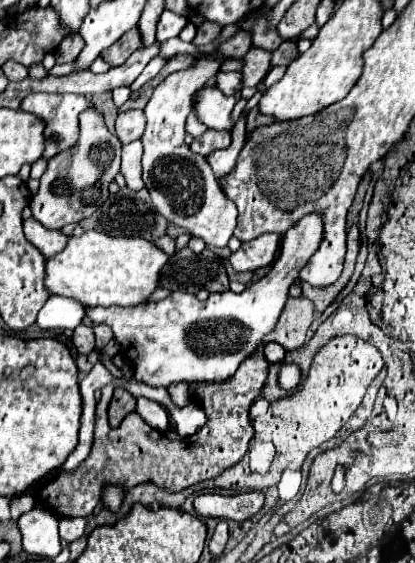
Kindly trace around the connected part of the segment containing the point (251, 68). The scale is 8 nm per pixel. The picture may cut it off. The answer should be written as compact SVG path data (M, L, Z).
M252 47L250 53L244 57L242 69L242 87L256 87L272 67L272 55L264 49Z

